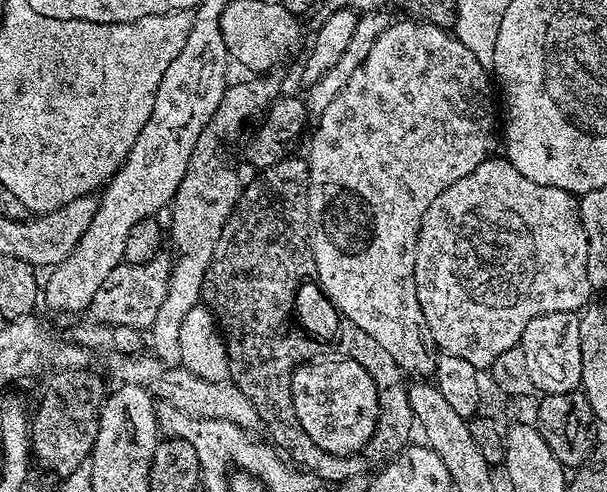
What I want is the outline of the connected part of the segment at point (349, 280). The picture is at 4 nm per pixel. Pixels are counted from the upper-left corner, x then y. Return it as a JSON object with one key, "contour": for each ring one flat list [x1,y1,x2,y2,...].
{"contour":[[407,17,401,18,401,20,401,23,396,23,396,21,389,22,387,29,378,37,378,41,374,41,374,45,370,48,370,54,366,56,366,61,362,61,362,65,358,65,358,69,354,69,354,74,350,76,350,81,346,81,346,86,343,87,342,93,338,93,338,97,334,97,334,101,330,101,330,105,326,105,326,109,319,112,318,119,320,119,320,124,317,125,316,132,312,135,312,144,309,145,308,152,306,152,306,158,308,160,308,239,309,245,312,248,312,267,314,268,315,282,319,284,321,290,324,291,326,297,335,305,341,316,353,320,356,330,366,333,370,337,374,337,374,341,378,341,379,345,382,345,382,349,390,353,390,356,398,363,405,376,428,377,436,370,438,348,432,341,430,325,426,325,426,317,422,313,422,305,418,305,418,293,414,285,414,261,416,260,416,246,418,245,418,237,420,236,422,217,426,217,426,209,430,205,434,205,434,197,438,197,438,193,450,189,450,185,454,185,454,181,458,181,462,177,474,173,474,169,478,169,478,165,482,165,482,161,486,161,495,152,492,151,495,147,497,150,498,119,496,123,495,117,492,116,492,91,494,95,494,83,490,78,489,72,478,61,478,57,474,57,474,53,470,53,470,49,466,49,466,45,462,45,462,41,458,41,451,30]]}

